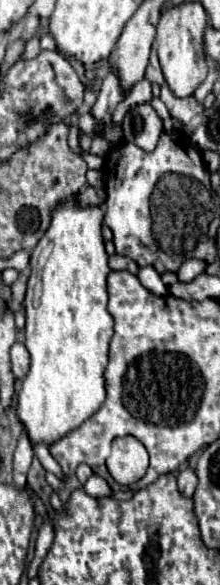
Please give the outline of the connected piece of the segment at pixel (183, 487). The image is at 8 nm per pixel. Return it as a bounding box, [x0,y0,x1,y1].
[177,467,197,497]

